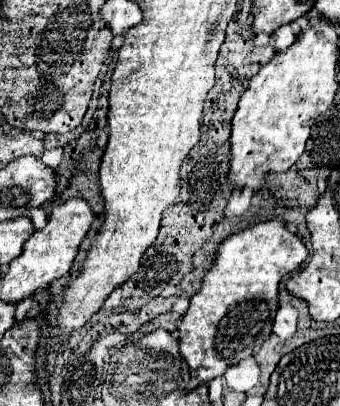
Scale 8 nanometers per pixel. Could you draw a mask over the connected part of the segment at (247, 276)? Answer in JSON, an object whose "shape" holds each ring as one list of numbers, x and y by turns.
{"shape":[[275,217,261,221,245,231,237,231,219,243,215,251,213,267,203,277,203,287,191,297,191,305,179,323,179,349,191,371,191,383,187,389,203,385,225,373,229,365,253,355,253,351,269,339,273,317,279,307,279,283,293,271,297,271,307,259,307,247,301,235,291,233,283,219]]}

